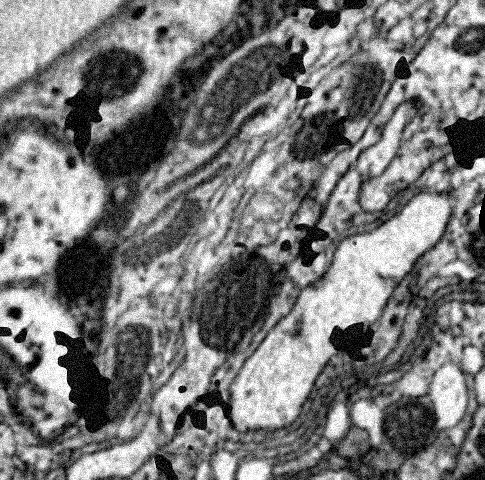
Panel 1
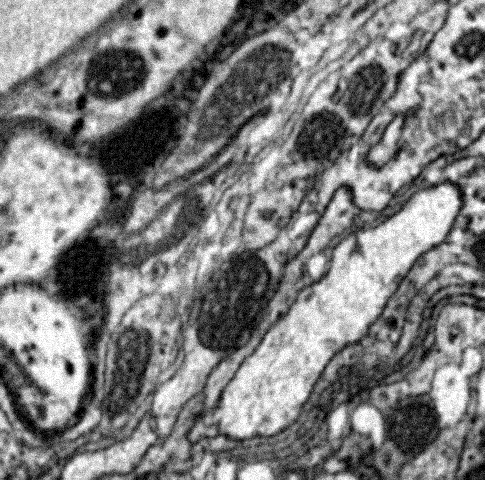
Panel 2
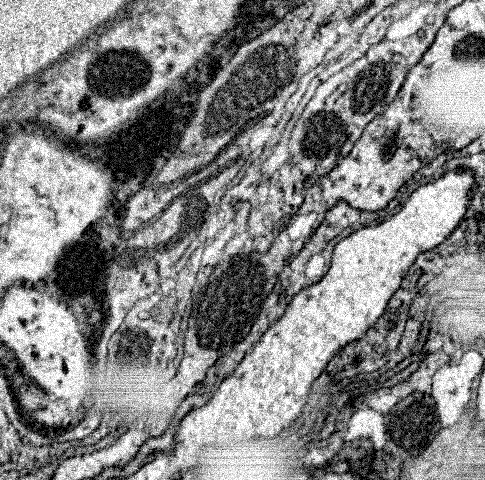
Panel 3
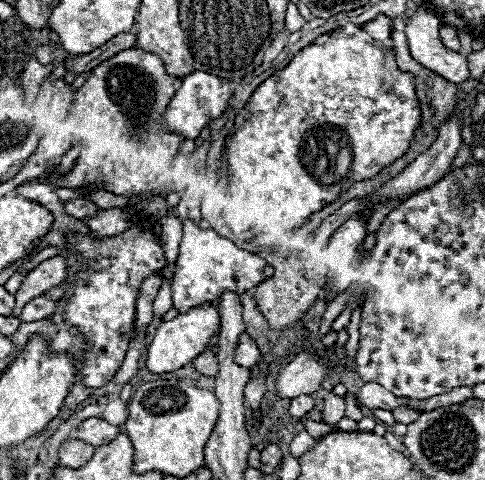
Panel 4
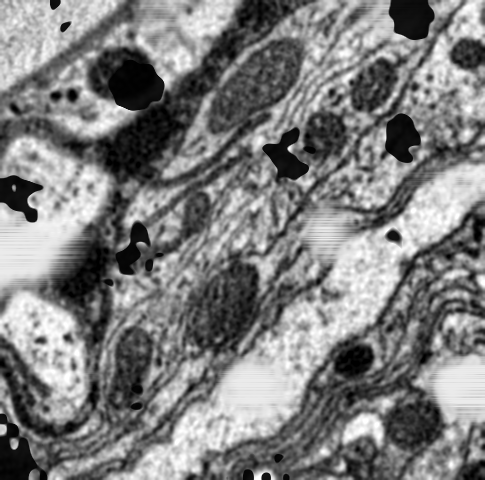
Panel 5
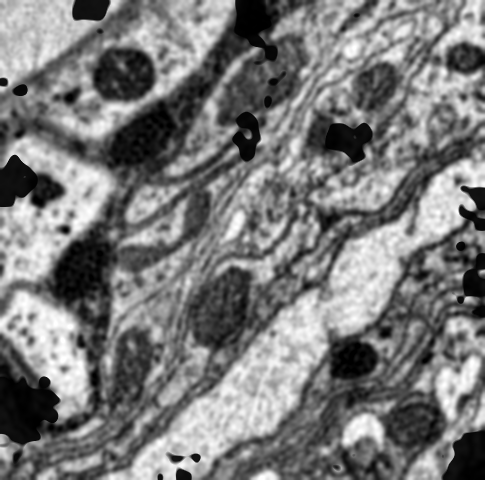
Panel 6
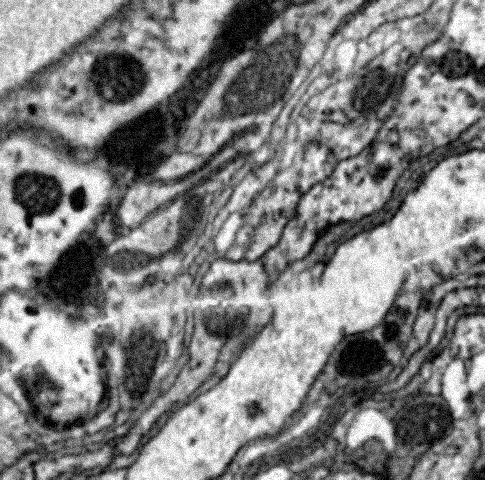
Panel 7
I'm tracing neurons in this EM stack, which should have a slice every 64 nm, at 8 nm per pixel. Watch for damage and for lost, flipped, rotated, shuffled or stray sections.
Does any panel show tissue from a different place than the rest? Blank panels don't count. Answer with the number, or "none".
4

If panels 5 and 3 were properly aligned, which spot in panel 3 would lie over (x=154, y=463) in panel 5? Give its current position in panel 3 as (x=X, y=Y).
(x=154, y=463)

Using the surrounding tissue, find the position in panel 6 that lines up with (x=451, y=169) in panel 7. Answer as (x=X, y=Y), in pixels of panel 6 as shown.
(x=459, y=166)

